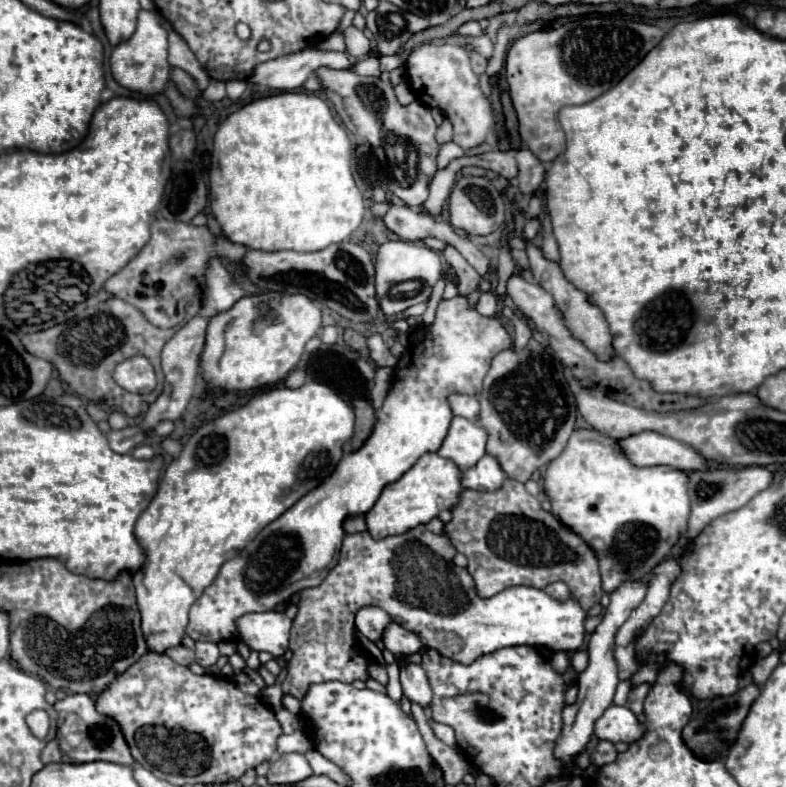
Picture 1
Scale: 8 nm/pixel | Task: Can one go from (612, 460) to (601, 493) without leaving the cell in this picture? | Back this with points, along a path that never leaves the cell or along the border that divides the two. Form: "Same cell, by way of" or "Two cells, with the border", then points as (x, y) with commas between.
Same cell, by way of (615, 477)

